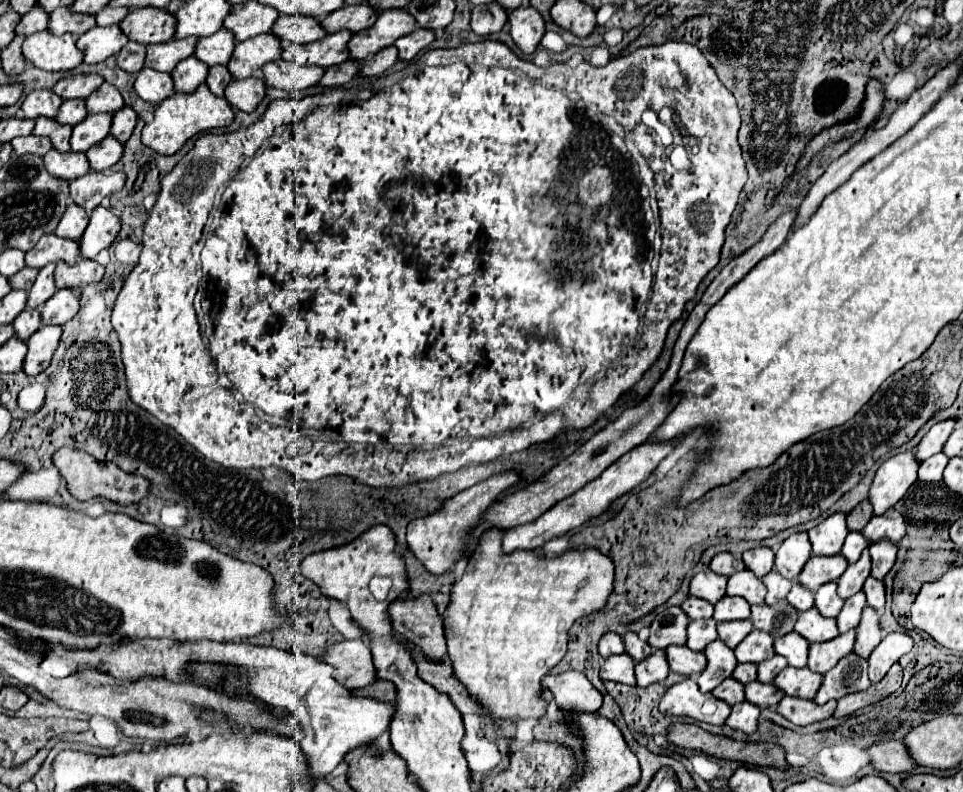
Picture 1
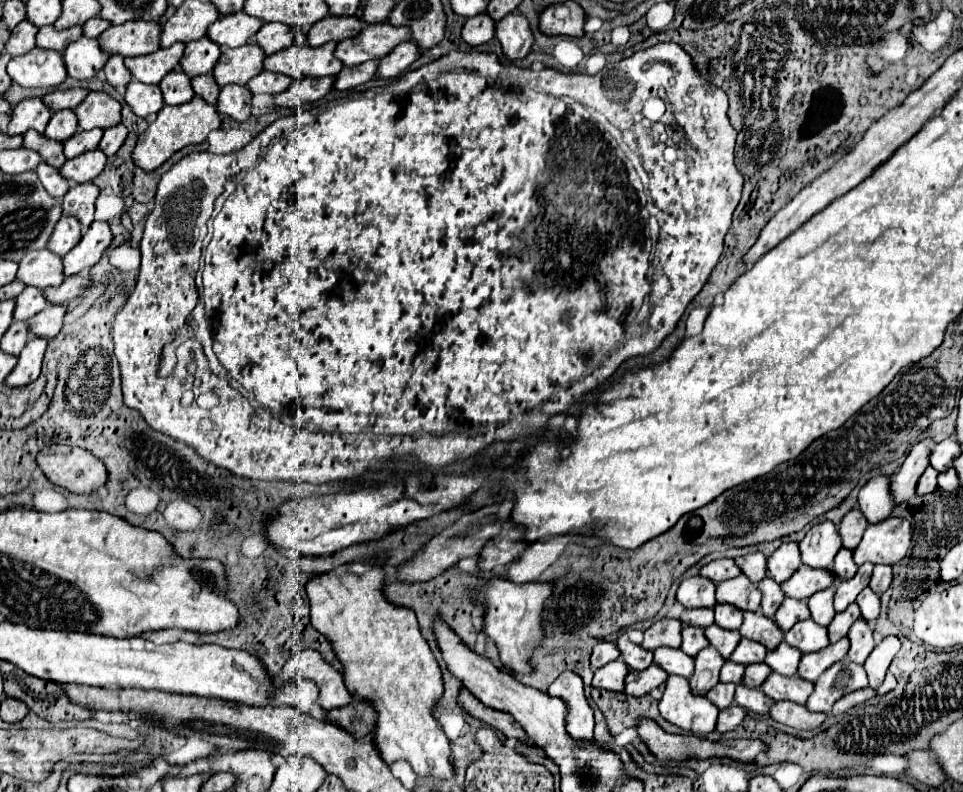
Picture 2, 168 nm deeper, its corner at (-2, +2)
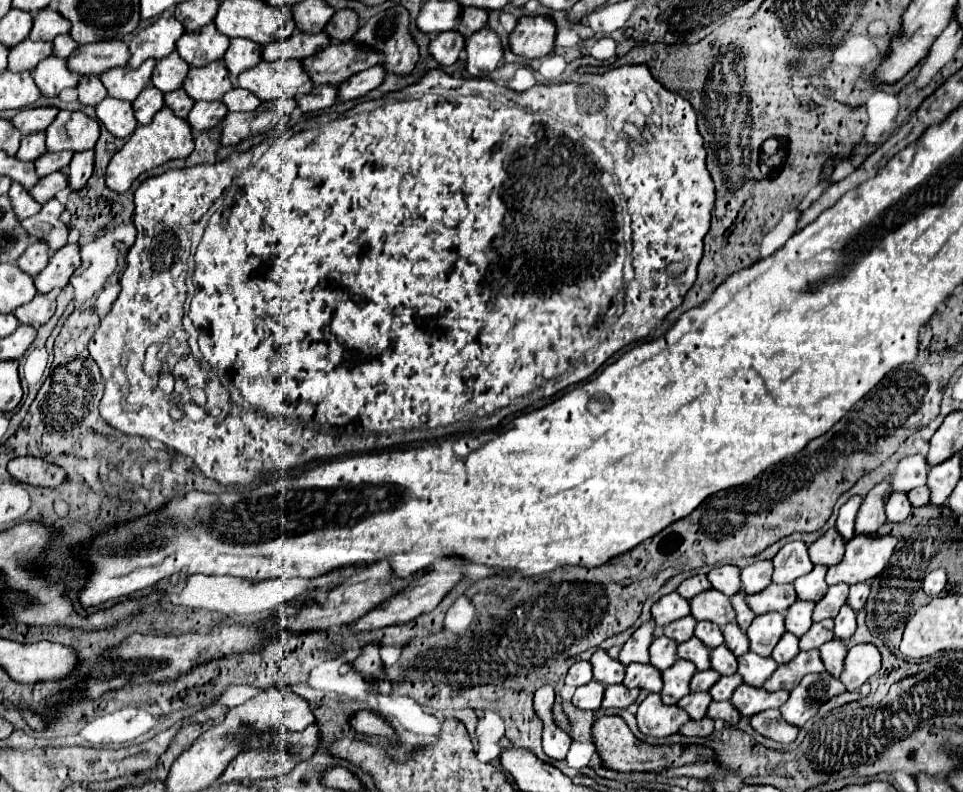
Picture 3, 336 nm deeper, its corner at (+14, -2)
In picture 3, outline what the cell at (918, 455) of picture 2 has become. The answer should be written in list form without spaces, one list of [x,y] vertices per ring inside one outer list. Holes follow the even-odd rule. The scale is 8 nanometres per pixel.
[[[888,481],[878,483],[876,487],[872,487],[868,491],[868,495],[862,501],[862,507],[858,511],[856,517],[856,535],[858,533],[866,533],[866,535],[874,535],[882,523],[886,521],[884,517],[884,501],[890,497],[888,493]]]

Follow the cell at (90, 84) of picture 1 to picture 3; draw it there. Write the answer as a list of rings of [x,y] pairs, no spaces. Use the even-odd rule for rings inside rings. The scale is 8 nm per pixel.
[[[26,107],[18,111],[18,115],[12,119],[14,127],[20,129],[22,135],[30,135],[34,131],[44,131],[58,115],[60,109],[56,107]]]

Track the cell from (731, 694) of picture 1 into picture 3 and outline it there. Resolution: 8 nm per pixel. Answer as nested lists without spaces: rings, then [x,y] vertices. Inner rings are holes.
[[[688,693],[684,699],[678,701],[678,707],[682,707],[692,719],[702,719],[706,715],[710,701],[710,693]]]

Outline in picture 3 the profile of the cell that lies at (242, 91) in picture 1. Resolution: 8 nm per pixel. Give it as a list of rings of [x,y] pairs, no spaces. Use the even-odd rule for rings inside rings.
[[[196,101],[194,109],[186,117],[194,129],[212,129],[218,127],[228,115],[228,107],[222,101]]]

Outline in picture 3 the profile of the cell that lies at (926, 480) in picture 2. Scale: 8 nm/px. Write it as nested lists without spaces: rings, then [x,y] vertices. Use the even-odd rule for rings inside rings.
[[[892,493],[886,501],[886,515],[888,521],[900,523],[904,521],[912,511],[912,505],[908,505],[908,493]]]

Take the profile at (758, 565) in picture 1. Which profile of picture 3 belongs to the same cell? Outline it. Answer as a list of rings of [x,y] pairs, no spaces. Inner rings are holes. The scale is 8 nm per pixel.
[[[736,565],[714,567],[708,573],[708,579],[710,579],[710,583],[712,583],[714,589],[722,591],[728,597],[732,597],[734,593],[740,591],[740,569]]]

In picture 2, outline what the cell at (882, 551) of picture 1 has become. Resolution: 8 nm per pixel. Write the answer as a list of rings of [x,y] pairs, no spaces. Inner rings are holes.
[[[876,565],[874,567],[874,573],[872,573],[872,579],[870,579],[870,589],[876,593],[876,595],[882,595],[892,583],[892,567],[884,567],[884,565]]]

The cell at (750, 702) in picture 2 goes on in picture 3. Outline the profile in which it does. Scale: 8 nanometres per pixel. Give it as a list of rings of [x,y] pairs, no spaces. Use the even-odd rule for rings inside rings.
[[[712,701],[706,715],[712,719],[722,719],[728,725],[736,725],[740,721],[740,713],[736,713],[736,707],[730,701]]]

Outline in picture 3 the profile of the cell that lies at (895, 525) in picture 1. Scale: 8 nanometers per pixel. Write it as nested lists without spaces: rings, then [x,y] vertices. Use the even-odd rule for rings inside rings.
[[[872,535],[872,537],[852,537],[846,543],[846,553],[840,565],[828,569],[826,583],[862,583],[876,577],[888,563],[898,539],[892,535]]]

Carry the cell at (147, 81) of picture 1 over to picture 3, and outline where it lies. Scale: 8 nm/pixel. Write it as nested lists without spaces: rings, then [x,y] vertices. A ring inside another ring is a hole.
[[[106,97],[102,103],[98,103],[96,115],[98,115],[98,121],[104,123],[110,133],[122,139],[128,139],[138,125],[132,113],[132,103],[116,101],[116,97]]]

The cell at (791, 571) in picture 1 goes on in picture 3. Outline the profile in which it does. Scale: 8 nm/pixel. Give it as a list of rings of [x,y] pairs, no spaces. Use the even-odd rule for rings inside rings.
[[[762,559],[742,569],[742,589],[746,593],[758,593],[772,583],[772,561]]]

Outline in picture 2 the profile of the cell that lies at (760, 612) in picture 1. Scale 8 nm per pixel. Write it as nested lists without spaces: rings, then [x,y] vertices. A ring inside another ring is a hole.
[[[744,613],[744,623],[740,627],[740,635],[762,643],[768,651],[776,649],[776,645],[784,637],[784,633],[780,633],[780,629],[776,629],[776,623],[768,617],[764,617],[762,613]]]

